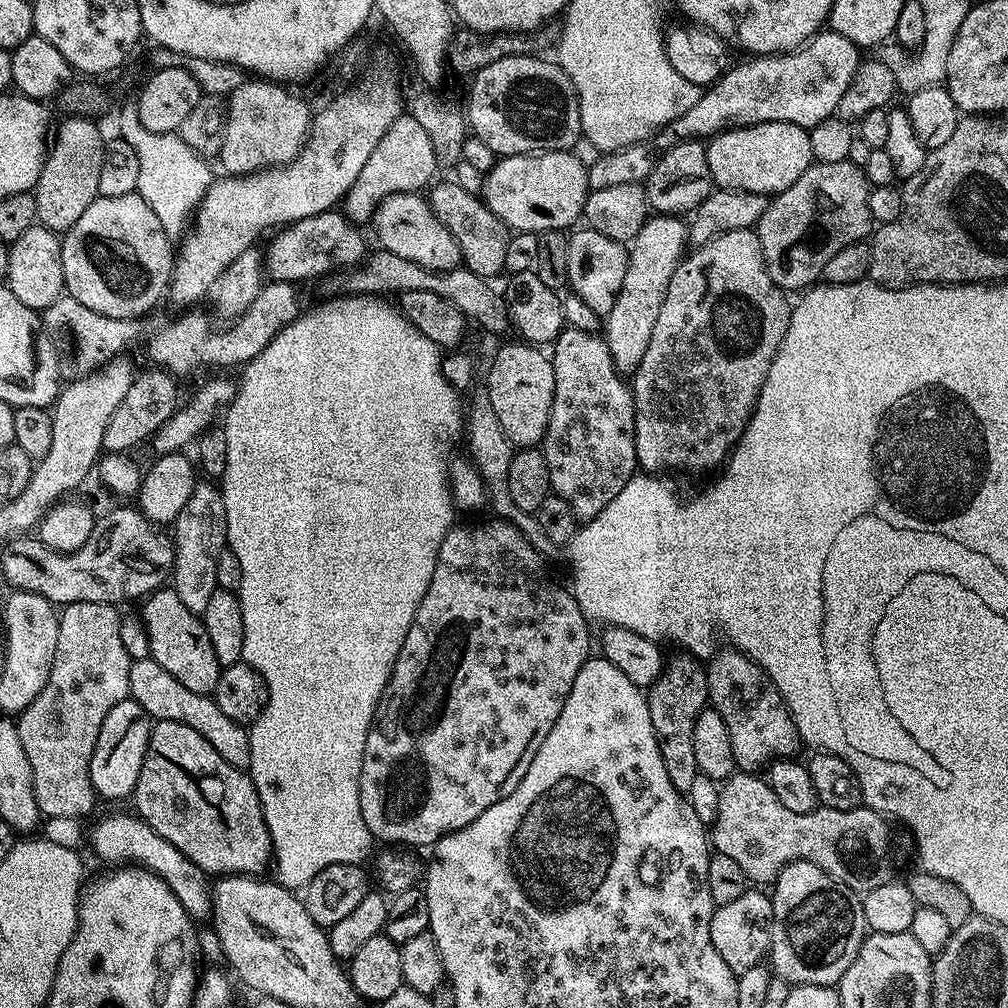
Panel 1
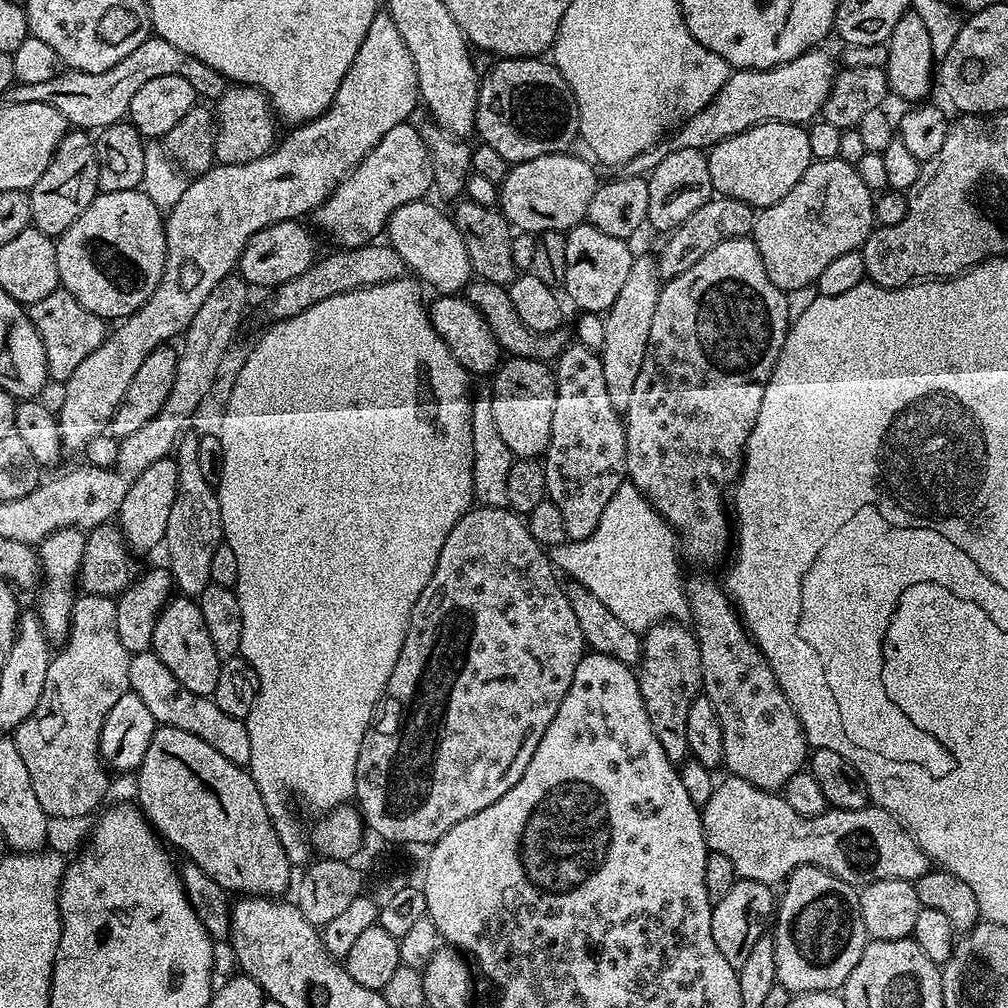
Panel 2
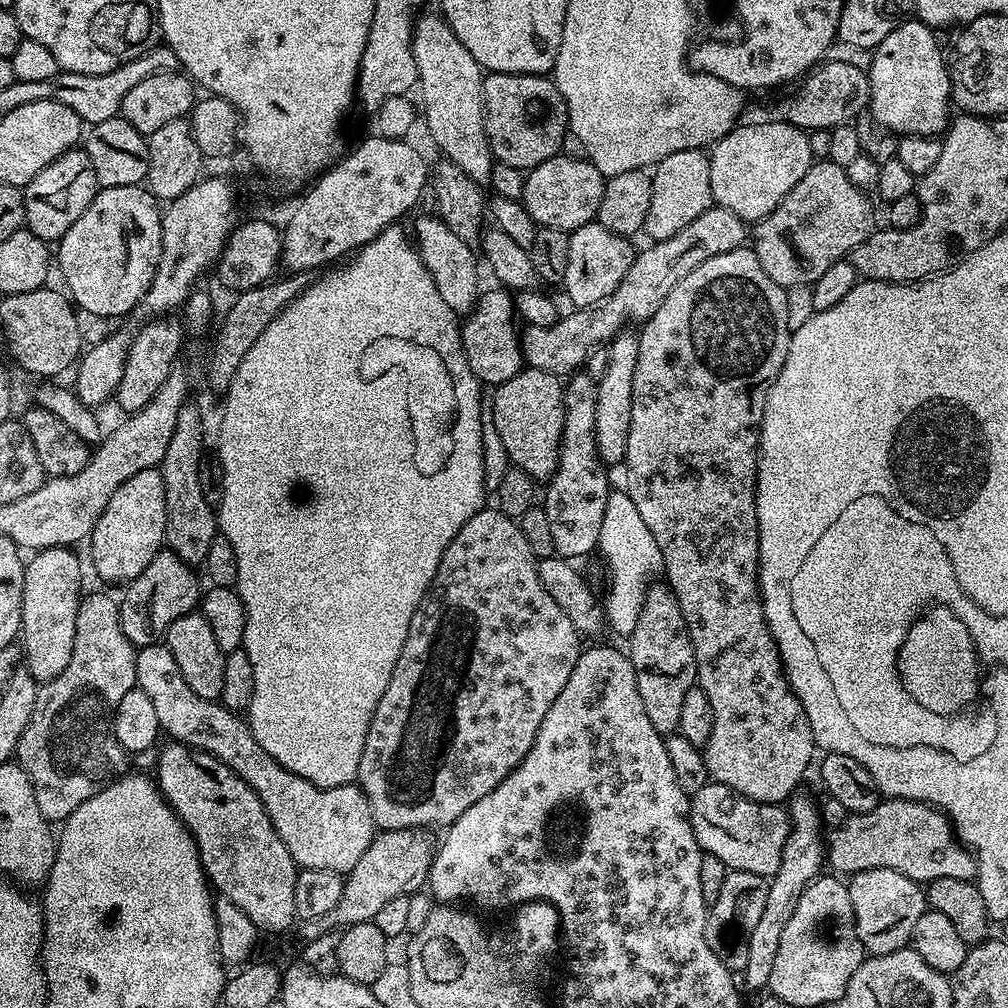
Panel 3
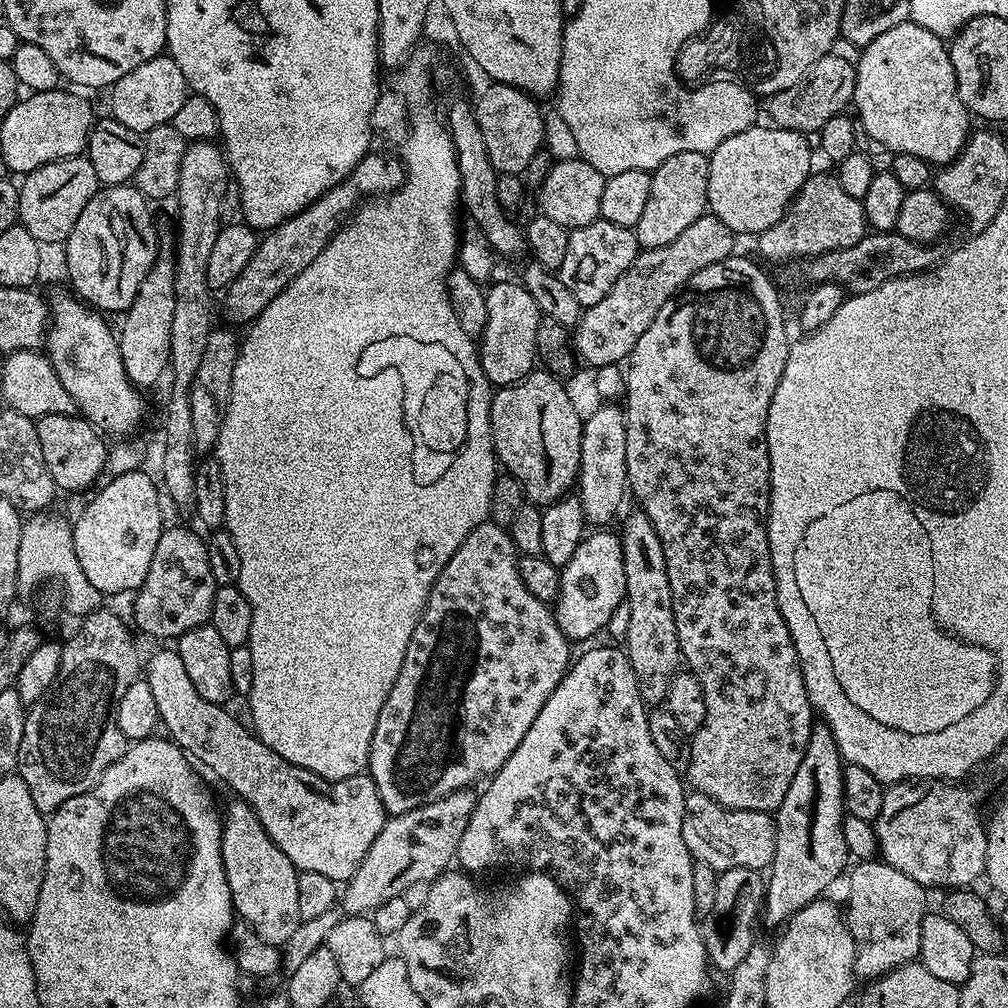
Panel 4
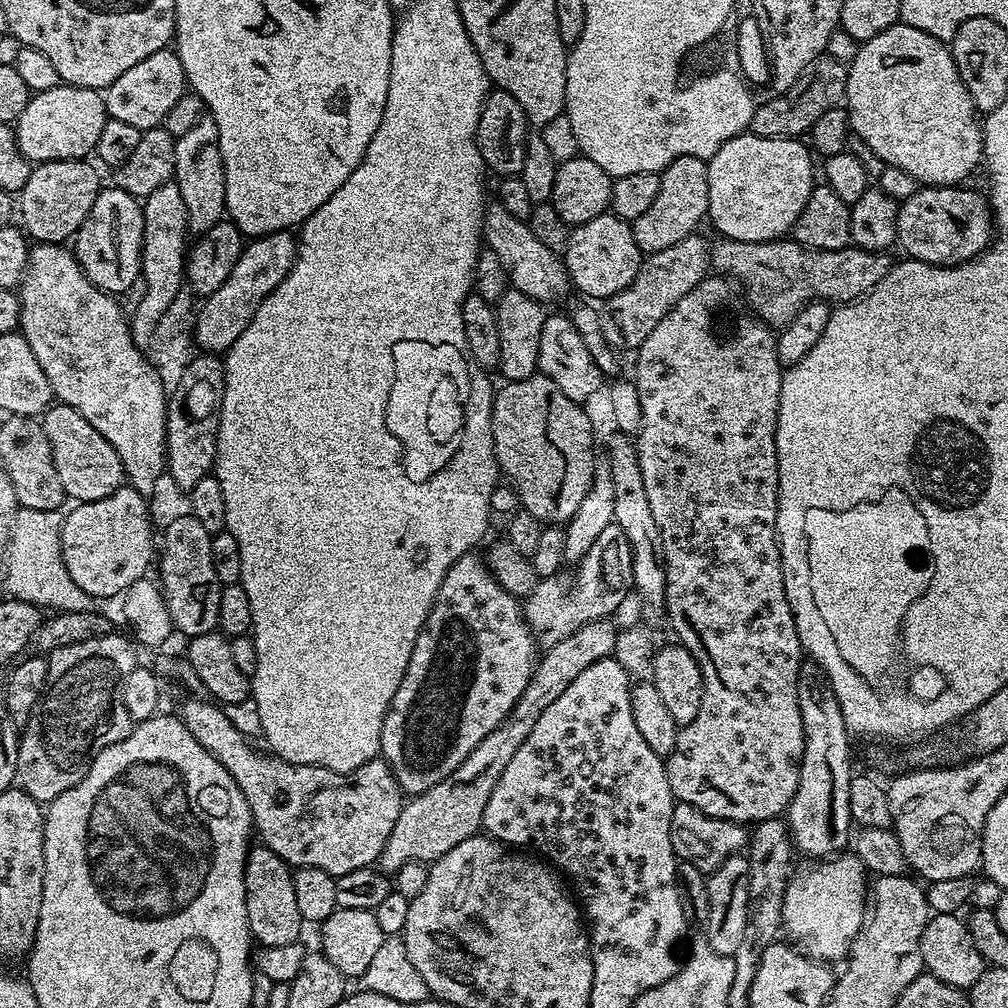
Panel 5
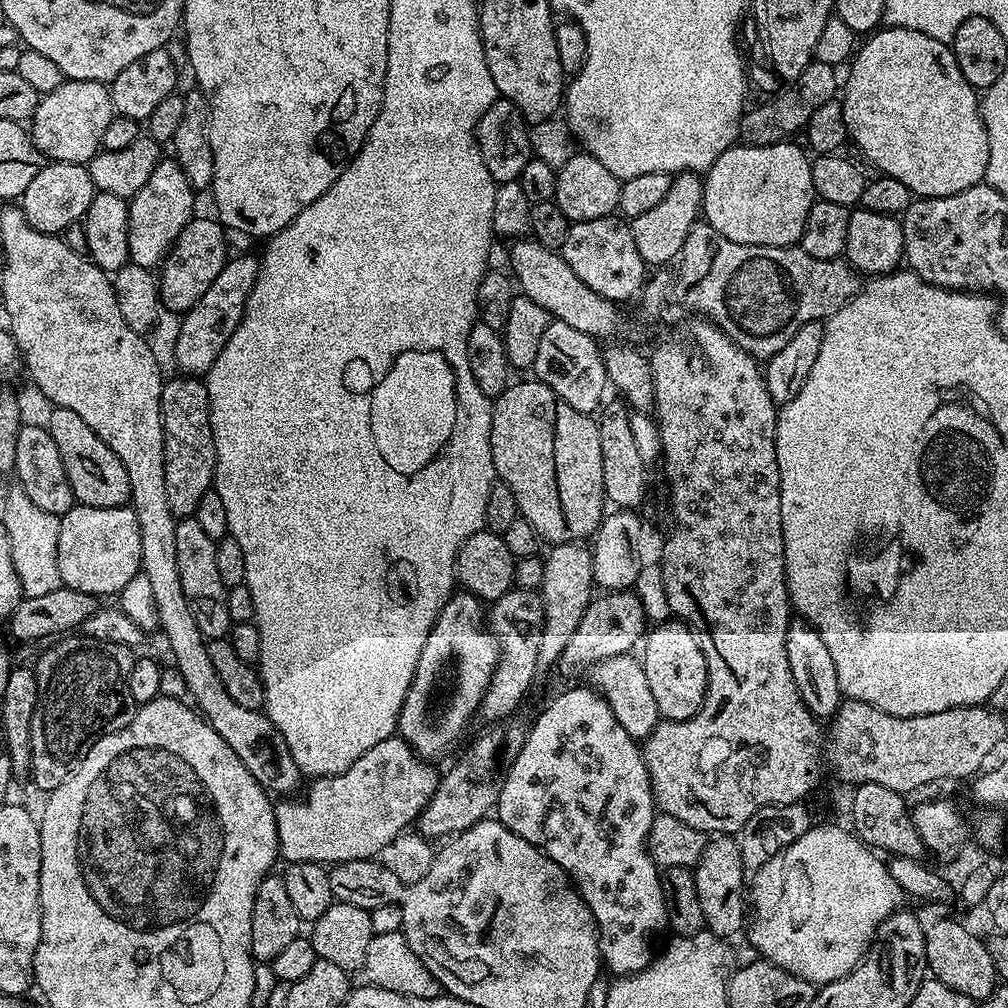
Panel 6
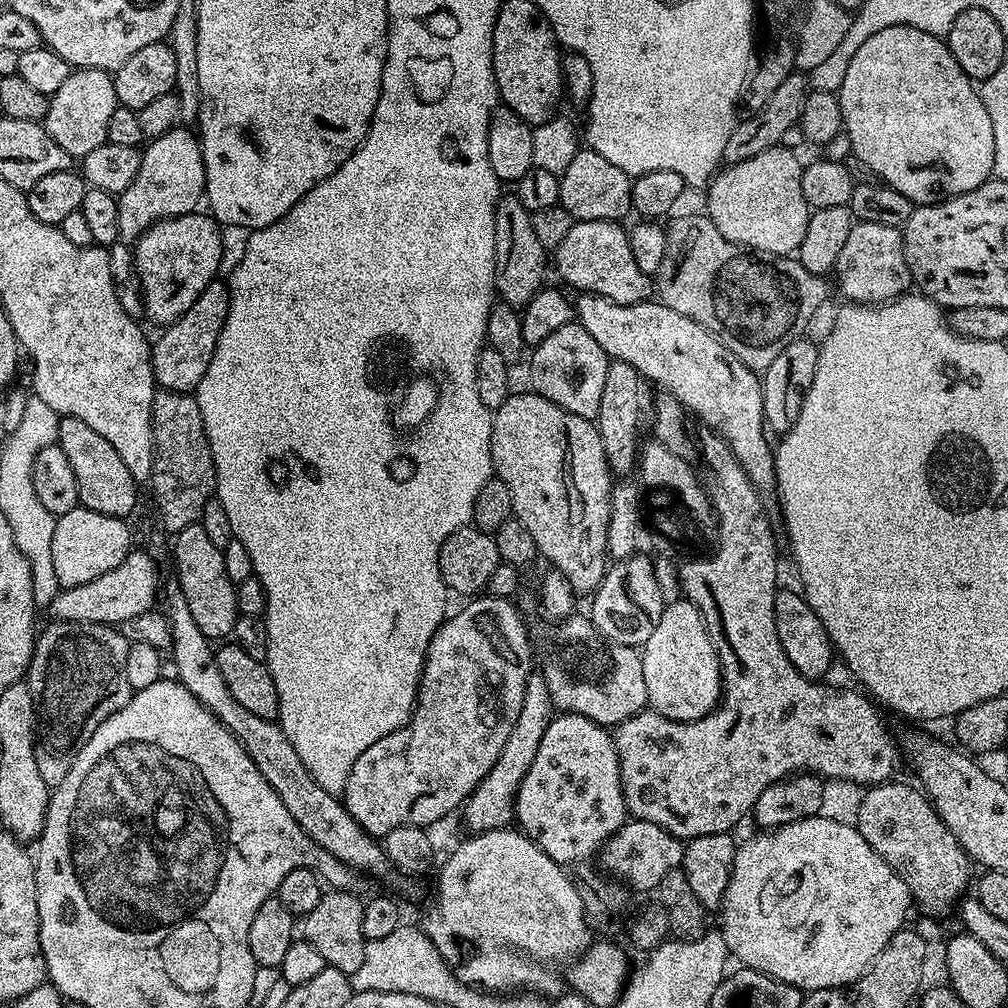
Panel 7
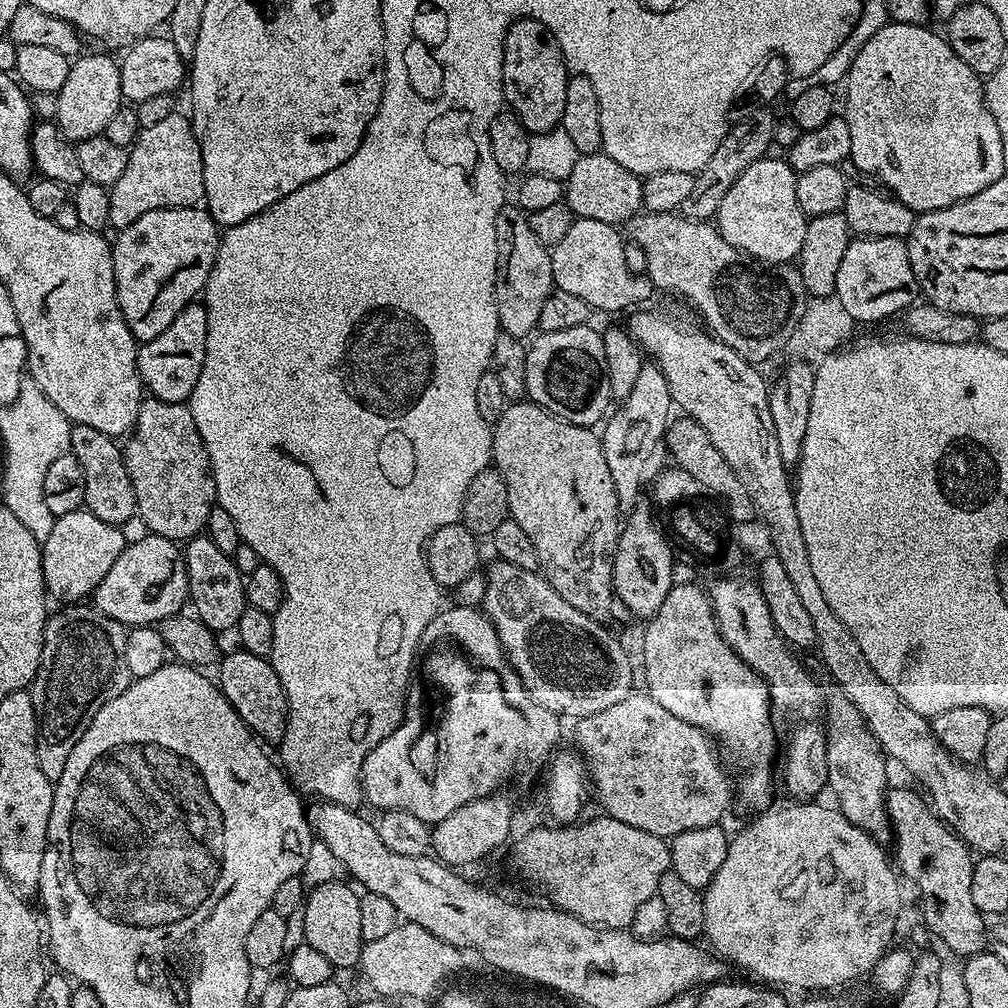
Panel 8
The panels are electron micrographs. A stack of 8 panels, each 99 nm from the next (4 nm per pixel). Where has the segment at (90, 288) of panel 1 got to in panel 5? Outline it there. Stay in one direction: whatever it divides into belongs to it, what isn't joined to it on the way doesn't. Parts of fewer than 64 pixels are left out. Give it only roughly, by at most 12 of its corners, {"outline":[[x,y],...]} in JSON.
{"outline":[[101,187],[75,234],[80,269],[103,292],[141,279],[144,210]]}

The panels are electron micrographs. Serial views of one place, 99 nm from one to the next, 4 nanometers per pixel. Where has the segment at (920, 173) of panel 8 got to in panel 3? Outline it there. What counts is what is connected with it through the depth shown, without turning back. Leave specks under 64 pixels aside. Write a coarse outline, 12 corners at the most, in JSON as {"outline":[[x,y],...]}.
{"outline":[[905,19],[874,49],[872,119],[939,137],[952,78],[937,33]]}

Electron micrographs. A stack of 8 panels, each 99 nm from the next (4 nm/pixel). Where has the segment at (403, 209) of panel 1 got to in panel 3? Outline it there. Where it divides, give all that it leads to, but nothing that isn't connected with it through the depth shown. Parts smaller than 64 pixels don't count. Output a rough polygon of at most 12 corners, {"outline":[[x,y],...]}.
{"outline":[[435,214],[410,232],[442,302],[471,312],[482,295],[473,245]]}

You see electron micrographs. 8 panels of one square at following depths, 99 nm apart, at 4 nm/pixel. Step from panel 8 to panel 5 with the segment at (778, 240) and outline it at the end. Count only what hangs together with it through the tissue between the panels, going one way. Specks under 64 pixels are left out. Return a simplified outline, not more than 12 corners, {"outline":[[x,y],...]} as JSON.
{"outline":[[730,138],[708,161],[707,219],[766,242],[814,187],[796,138]]}

